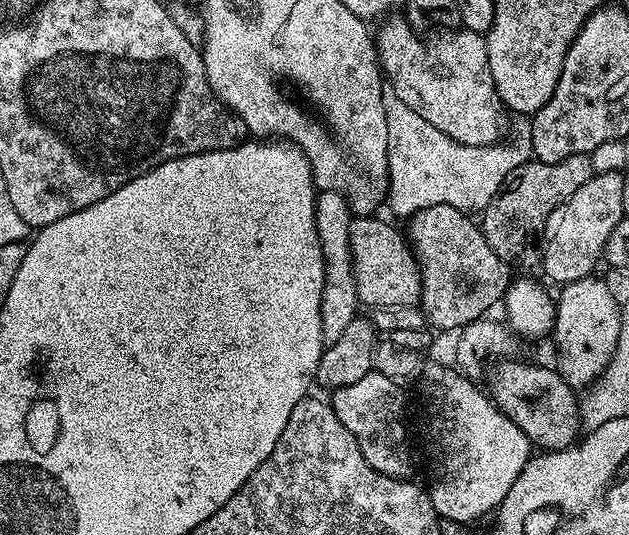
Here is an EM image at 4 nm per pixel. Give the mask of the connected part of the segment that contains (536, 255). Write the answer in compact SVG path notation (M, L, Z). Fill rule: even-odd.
M583 153L571 155L559 163L530 159L515 167L479 217L483 235L487 243L491 243L491 251L495 251L495 255L499 255L499 259L510 267L522 265L525 271L533 271L529 269L536 265L538 268L543 261L541 244L551 211L567 203L567 199L571 199L571 195L575 195L575 191L579 191L579 187L583 187L583 183L587 183L593 175L592 159Z

